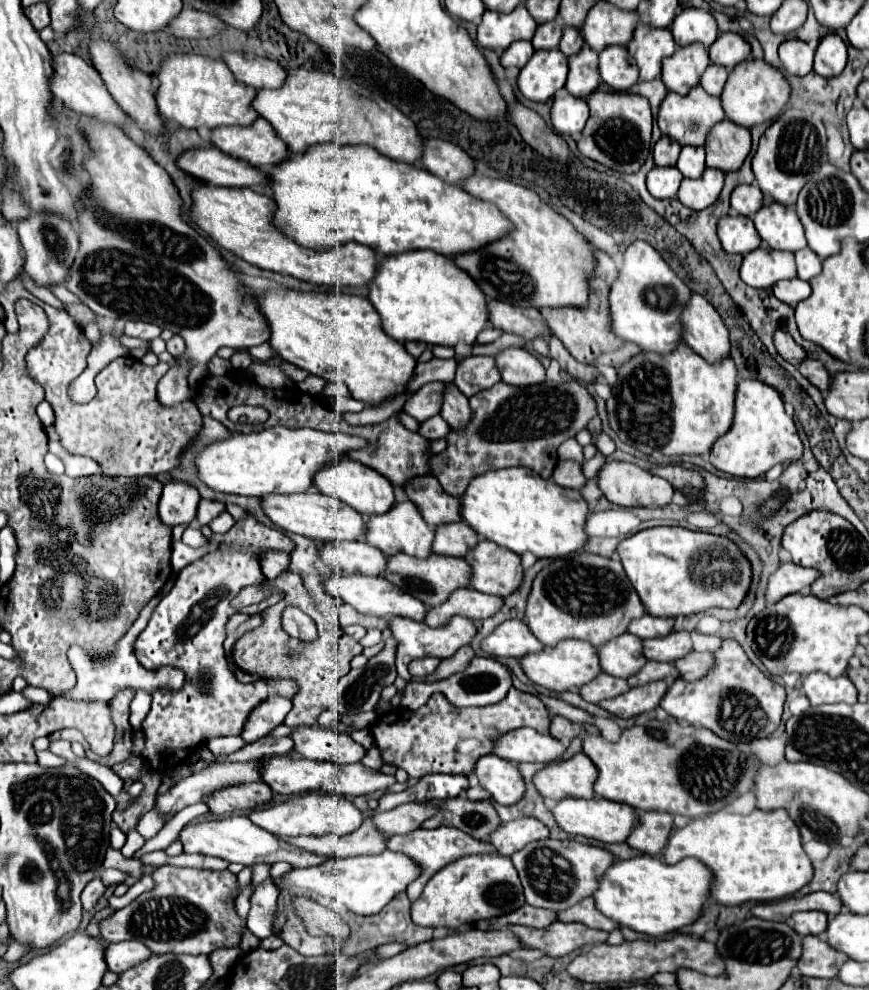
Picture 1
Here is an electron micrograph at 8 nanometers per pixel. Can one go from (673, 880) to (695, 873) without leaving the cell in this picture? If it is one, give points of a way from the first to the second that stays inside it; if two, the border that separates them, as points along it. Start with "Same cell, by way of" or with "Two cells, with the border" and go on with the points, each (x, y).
Same cell, by way of (684, 872)

